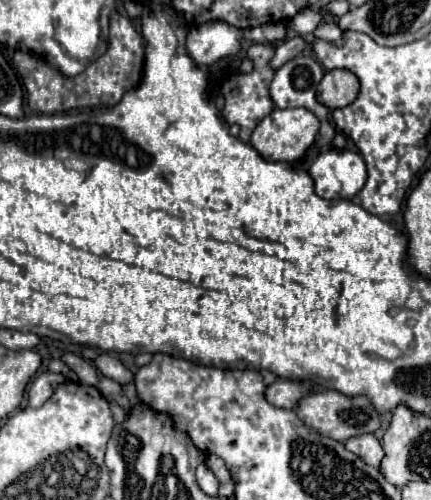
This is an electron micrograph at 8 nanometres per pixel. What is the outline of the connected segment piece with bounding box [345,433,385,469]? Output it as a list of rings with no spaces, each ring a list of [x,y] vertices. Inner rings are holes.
[[[361,435],[361,437],[353,437],[345,441],[345,447],[349,451],[353,451],[357,457],[361,457],[367,465],[371,467],[381,467],[381,459],[385,457],[385,451],[379,443],[379,439],[375,435]]]

